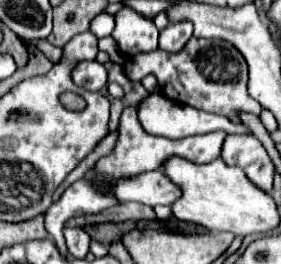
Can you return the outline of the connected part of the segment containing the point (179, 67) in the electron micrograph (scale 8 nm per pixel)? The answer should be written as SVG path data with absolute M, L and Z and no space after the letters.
M190 38L186 48L178 54L170 54L164 50L154 50L146 54L138 54L126 62L128 78L140 82L144 76L154 74L162 88L162 94L174 102L182 102L194 106L204 112L222 114L234 124L240 124L240 112L250 112L260 116L260 102L250 98L248 94L248 64L244 56L224 40L206 40L206 38Z

